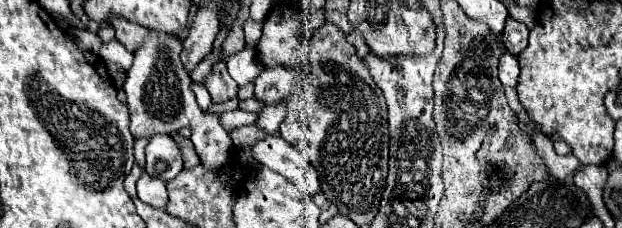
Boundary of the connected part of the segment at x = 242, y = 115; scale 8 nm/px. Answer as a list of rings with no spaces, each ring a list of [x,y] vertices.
[[[236,109],[236,111],[226,111],[226,113],[220,115],[220,123],[222,123],[222,127],[224,127],[226,131],[238,129],[238,127],[242,127],[242,125],[254,125],[256,119],[258,119],[258,115],[246,113],[246,111],[240,111],[240,109]]]

